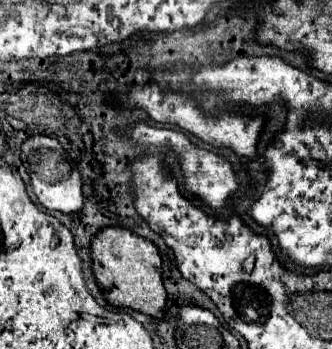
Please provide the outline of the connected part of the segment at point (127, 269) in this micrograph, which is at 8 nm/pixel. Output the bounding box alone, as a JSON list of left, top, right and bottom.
[90,227,166,319]

